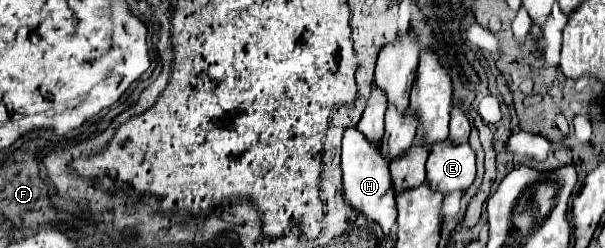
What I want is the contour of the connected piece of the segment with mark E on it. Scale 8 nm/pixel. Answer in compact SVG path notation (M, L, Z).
M441 142L441 144L435 144L431 148L431 154L427 158L427 164L425 164L425 184L431 188L431 190L439 190L441 194L451 194L455 190L459 192L465 192L473 178L475 178L475 152L471 150L469 144L461 144L461 146L453 146L449 142Z

